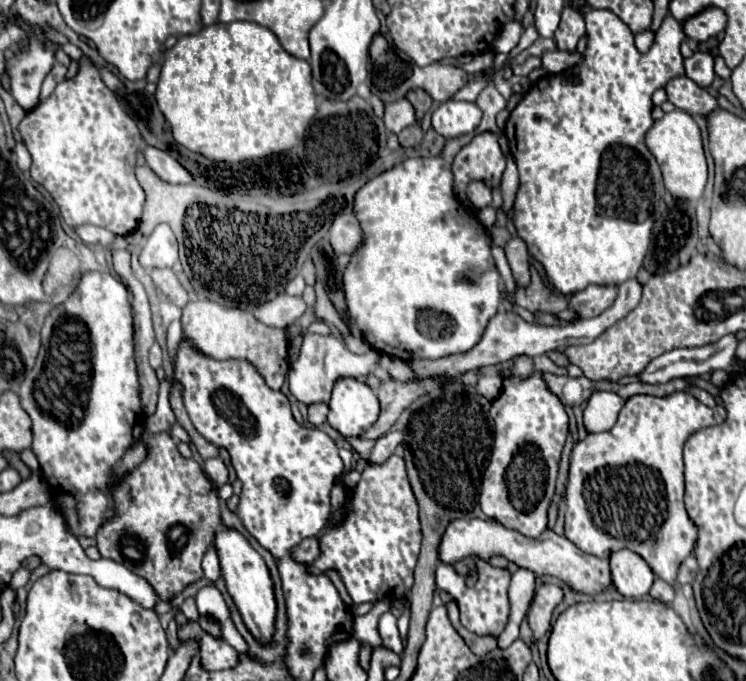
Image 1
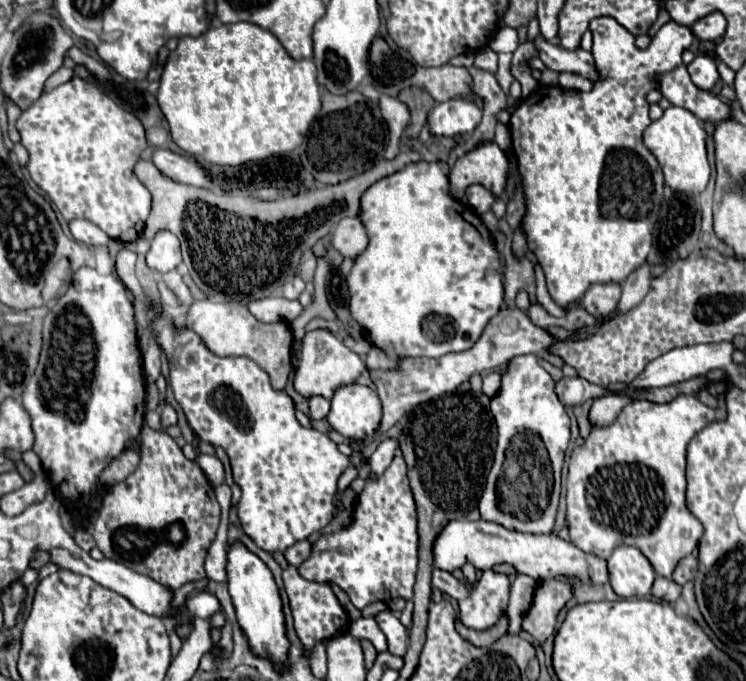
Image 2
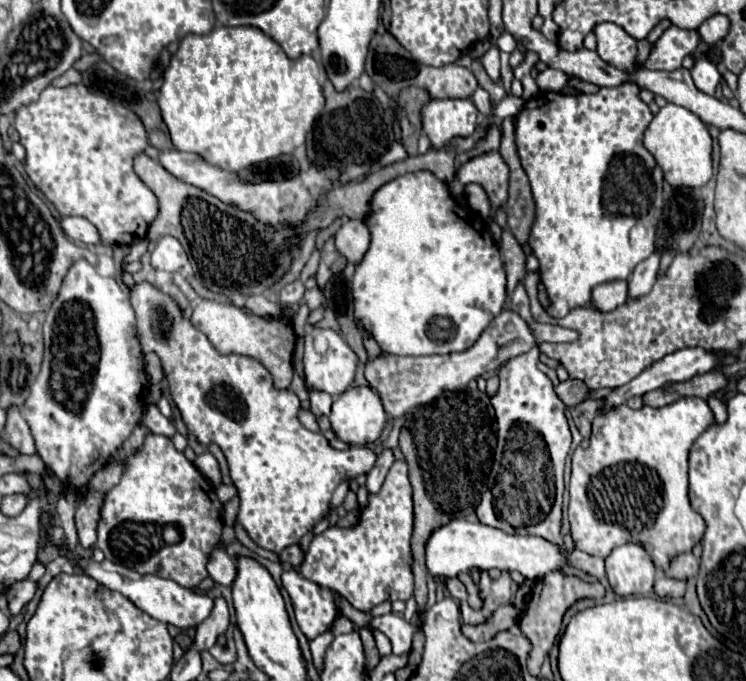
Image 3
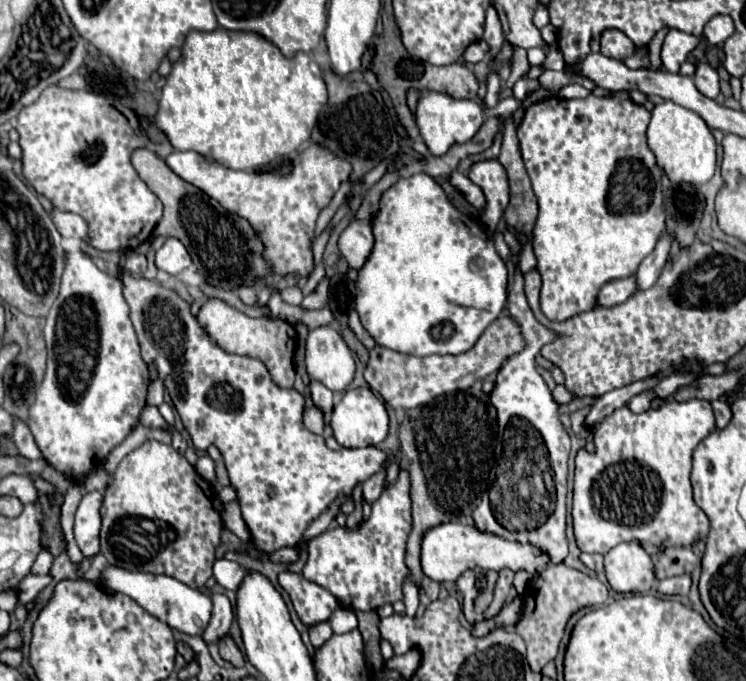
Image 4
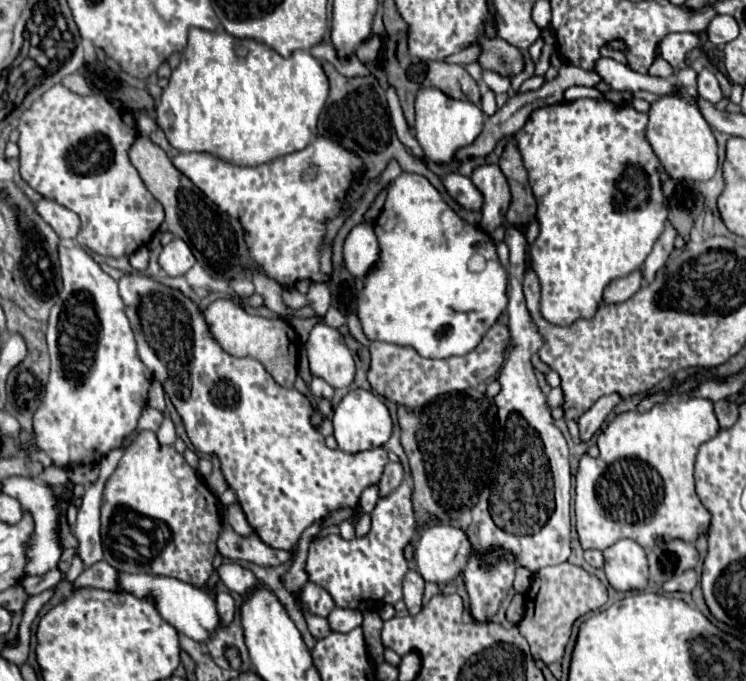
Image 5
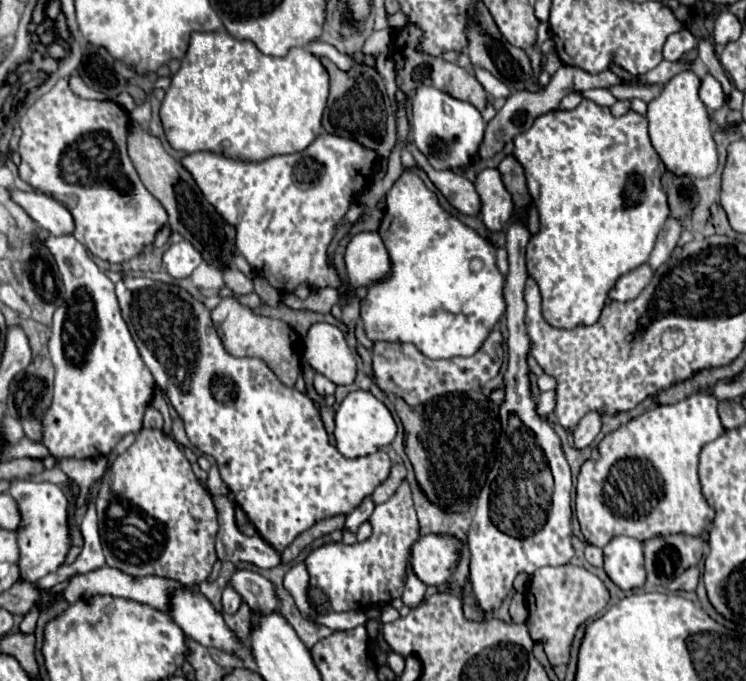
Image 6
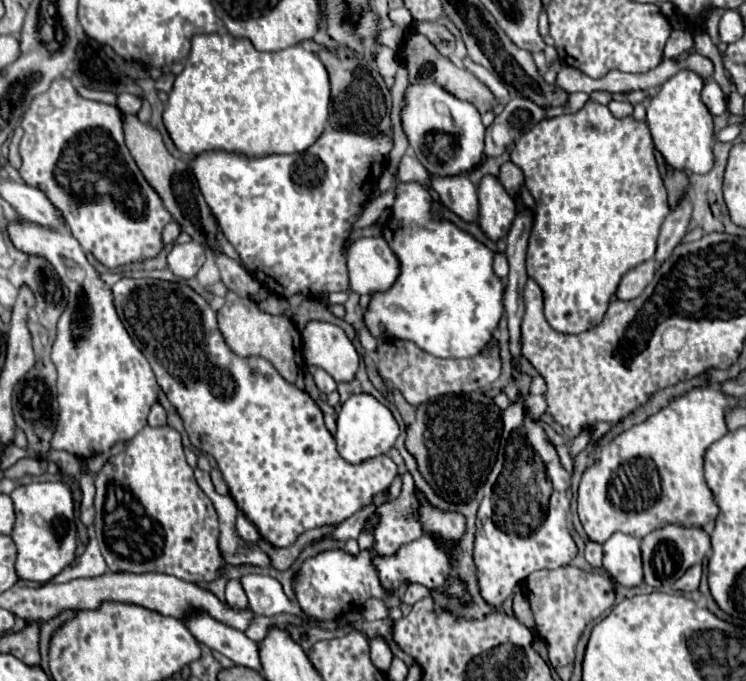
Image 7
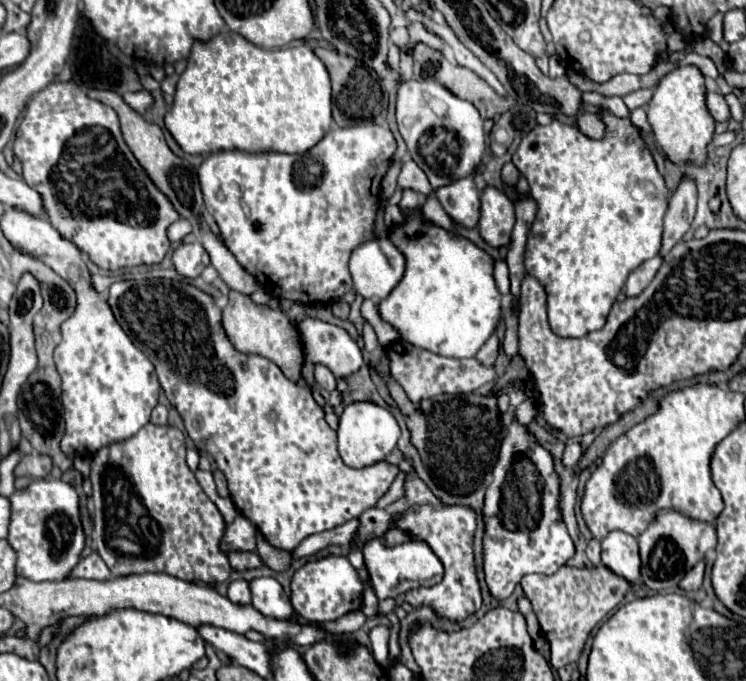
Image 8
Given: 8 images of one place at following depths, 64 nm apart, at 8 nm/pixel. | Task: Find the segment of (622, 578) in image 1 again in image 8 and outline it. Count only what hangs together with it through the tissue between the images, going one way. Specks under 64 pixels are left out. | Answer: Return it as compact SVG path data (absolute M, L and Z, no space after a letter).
M618 530L610 532L602 540L602 564L618 576L636 582L640 576L640 556L636 538Z

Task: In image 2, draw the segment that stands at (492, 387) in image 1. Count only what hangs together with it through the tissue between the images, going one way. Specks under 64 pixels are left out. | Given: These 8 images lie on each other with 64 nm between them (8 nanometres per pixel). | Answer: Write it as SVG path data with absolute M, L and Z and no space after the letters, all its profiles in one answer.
M490 372L490 374L486 374L486 376L484 376L484 386L482 386L484 394L492 398L492 396L496 396L498 388L500 388L500 374L498 374L498 372Z

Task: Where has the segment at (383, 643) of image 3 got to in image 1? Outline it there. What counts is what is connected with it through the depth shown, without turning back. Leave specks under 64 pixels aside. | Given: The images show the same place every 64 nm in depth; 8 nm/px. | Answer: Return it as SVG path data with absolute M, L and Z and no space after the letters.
M380 600L374 604L374 608L366 616L356 616L354 618L354 638L360 642L368 642L372 648L382 646L376 624L378 624L380 614L388 610L390 610L390 600Z

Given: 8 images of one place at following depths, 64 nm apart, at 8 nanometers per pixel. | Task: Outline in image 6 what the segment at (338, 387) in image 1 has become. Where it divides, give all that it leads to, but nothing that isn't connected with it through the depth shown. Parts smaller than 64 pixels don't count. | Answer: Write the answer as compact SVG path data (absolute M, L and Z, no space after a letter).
M356 390L356 392L350 392L340 404L340 408L336 410L334 436L336 436L336 448L340 450L342 456L346 458L370 456L372 452L378 452L392 444L396 436L396 422L390 410L378 398L374 398L370 392Z

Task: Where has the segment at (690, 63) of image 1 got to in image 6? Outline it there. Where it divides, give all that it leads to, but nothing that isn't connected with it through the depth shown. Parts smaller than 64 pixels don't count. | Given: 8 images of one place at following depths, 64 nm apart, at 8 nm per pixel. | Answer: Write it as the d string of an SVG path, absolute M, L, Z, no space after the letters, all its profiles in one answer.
M706 74L706 78L702 80L700 100L708 106L710 112L716 112L716 110L720 110L726 104L726 94L722 92L720 82L716 78L712 78L710 74Z

